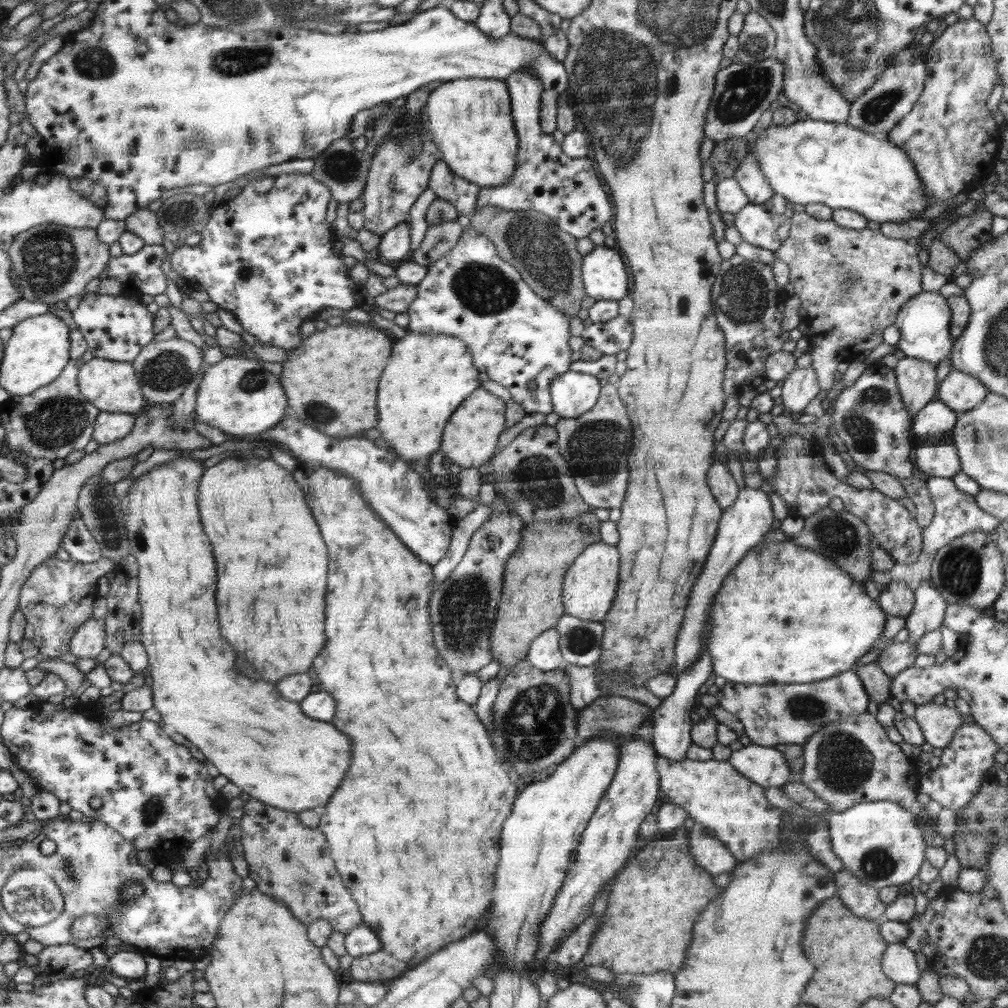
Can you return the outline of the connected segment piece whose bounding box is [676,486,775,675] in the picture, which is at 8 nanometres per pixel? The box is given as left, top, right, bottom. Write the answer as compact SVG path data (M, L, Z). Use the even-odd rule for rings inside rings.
M744 487L739 492L738 500L728 510L724 510L722 520L719 522L718 537L711 546L711 552L705 562L705 568L697 578L694 590L689 596L689 604L685 613L685 622L681 626L680 637L676 645L676 671L678 675L687 671L700 656L703 646L700 640L700 633L706 626L705 616L707 608L712 606L714 596L721 587L722 581L728 573L746 556L748 550L764 542L764 536L770 532L772 522L772 505L770 505L769 494L761 489Z

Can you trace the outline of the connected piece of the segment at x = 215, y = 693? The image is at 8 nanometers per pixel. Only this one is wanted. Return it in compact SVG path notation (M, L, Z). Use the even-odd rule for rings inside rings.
M188 456L156 465L129 488L126 500L122 504L127 539L129 540L131 553L136 557L139 566L139 602L142 604L141 643L147 652L148 666L151 668L153 707L160 712L163 724L170 727L171 731L186 737L192 745L202 751L202 754L206 756L210 766L217 774L225 776L228 781L236 784L241 792L247 792L252 799L297 814L306 810L322 809L326 806L326 802L330 800L330 796L336 792L340 782L344 780L346 770L350 768L350 756L352 756L350 738L346 734L340 734L331 722L324 722L304 714L303 709L300 708L300 703L290 702L290 700L282 698L274 684L264 682L264 680L250 680L246 676L236 676L236 652L222 638L218 622L216 622L216 600L214 600L214 594L216 594L216 562L214 562L214 556L212 556L212 546L210 546L210 542L208 542L208 538L202 530L200 518L198 518L199 506L196 506L196 492L199 492L198 482L202 480L204 471L202 470L202 462L192 460L192 457Z

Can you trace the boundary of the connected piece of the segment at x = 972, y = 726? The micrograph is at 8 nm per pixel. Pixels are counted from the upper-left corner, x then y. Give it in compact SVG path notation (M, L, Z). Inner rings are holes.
M964 722L958 727L954 739L943 750L940 766L930 776L923 776L919 791L928 794L932 801L938 802L945 809L964 810L968 802L978 796L981 781L992 777L988 770L995 765L995 755L1000 749L979 724Z

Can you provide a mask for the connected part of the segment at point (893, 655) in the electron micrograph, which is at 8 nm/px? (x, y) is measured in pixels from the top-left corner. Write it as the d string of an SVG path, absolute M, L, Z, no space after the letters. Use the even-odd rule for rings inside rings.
M909 640L892 643L875 660L876 664L888 675L895 677L904 669L912 666L918 656L916 644Z

